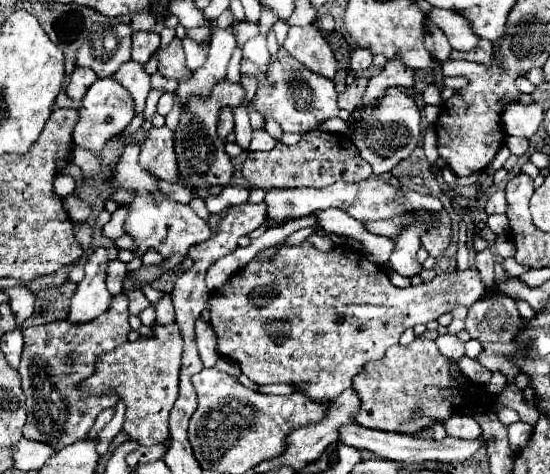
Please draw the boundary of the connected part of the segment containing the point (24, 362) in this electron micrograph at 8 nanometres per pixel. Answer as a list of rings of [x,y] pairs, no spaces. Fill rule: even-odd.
[[[172,256],[170,260],[162,260],[162,264],[142,266],[140,270],[130,272],[128,280],[124,282],[124,290],[118,296],[114,296],[110,308],[94,322],[90,320],[90,324],[70,324],[68,320],[56,320],[50,324],[22,330],[24,350],[22,350],[18,372],[22,378],[22,390],[26,394],[26,410],[28,410],[28,418],[24,424],[24,438],[46,442],[56,450],[70,446],[88,436],[100,410],[116,406],[118,398],[114,396],[114,392],[102,396],[82,396],[80,384],[84,378],[88,378],[94,372],[94,364],[104,352],[110,352],[116,346],[128,342],[128,332],[132,328],[128,324],[130,312],[128,312],[126,292],[130,288],[140,288],[144,282],[152,284],[164,272],[180,268],[184,258],[186,256]],[[66,356],[72,356],[76,364],[68,366]]]

